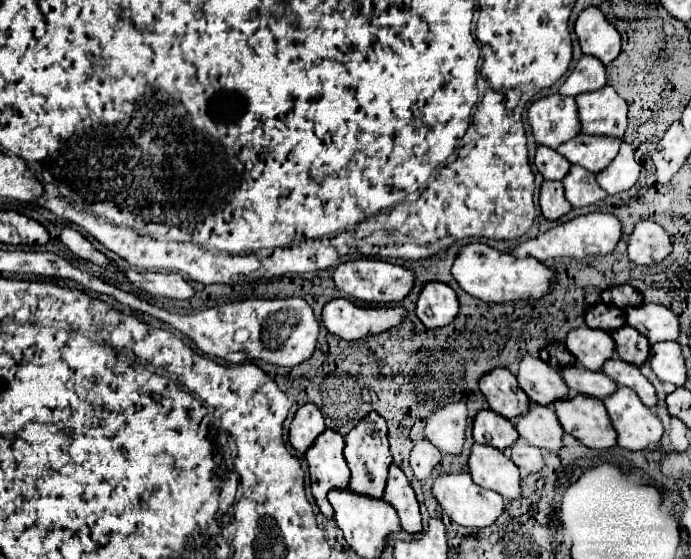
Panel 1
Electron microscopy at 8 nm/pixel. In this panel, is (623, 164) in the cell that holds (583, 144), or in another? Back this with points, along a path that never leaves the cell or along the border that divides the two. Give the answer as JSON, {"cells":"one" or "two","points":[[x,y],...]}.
{"cells":"two","points":[[595,174],[610,166],[610,163],[618,155],[623,140]]}

